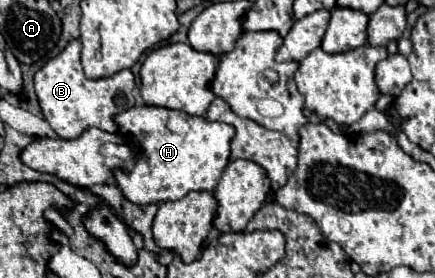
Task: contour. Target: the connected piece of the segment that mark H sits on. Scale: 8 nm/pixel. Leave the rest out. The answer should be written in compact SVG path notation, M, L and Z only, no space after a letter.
M156 105L132 107L120 113L116 123L120 125L118 133L132 139L140 149L132 173L116 173L124 197L132 203L148 205L178 201L188 191L212 191L230 163L230 143L236 129L228 123L192 117L184 111Z

